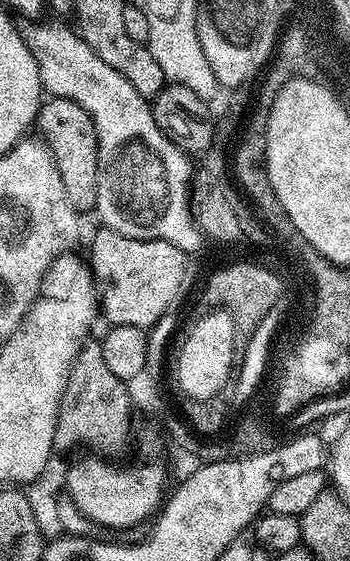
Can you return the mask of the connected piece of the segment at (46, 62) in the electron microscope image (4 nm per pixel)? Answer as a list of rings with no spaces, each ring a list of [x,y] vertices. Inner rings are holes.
[[[27,21],[22,24],[23,39],[27,43],[28,49],[35,54],[37,61],[37,69],[41,73],[41,85],[44,92],[48,96],[56,99],[68,99],[77,105],[81,105],[81,109],[85,109],[85,113],[91,115],[93,125],[97,129],[97,141],[99,142],[99,176],[97,177],[97,201],[95,202],[94,214],[99,215],[99,223],[102,226],[113,229],[117,233],[121,233],[130,239],[160,239],[161,241],[169,241],[169,245],[177,245],[177,249],[181,249],[185,253],[192,253],[199,247],[199,239],[201,240],[201,232],[195,226],[191,219],[188,209],[188,190],[189,184],[193,176],[193,166],[185,152],[180,149],[173,141],[169,141],[169,137],[165,137],[165,133],[161,133],[161,129],[157,125],[157,121],[151,112],[149,100],[141,97],[141,93],[137,93],[137,89],[133,89],[133,85],[129,85],[129,81],[125,81],[125,77],[121,77],[121,73],[117,73],[117,69],[113,69],[109,65],[105,65],[105,61],[101,61],[101,57],[97,57],[97,53],[93,53],[93,49],[89,49],[89,45],[85,45],[85,41],[79,36],[78,30],[67,27],[57,27],[55,24],[43,24],[33,21]]]

